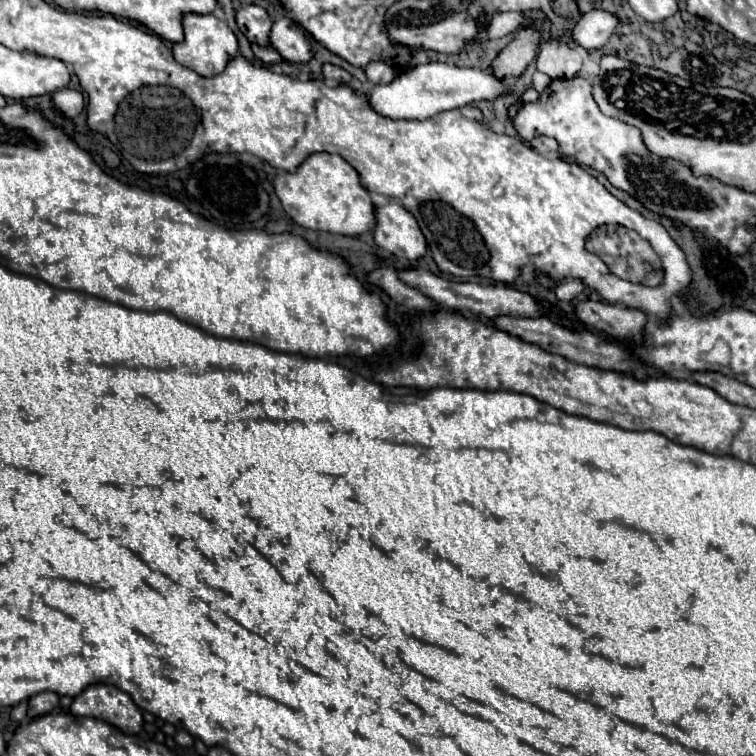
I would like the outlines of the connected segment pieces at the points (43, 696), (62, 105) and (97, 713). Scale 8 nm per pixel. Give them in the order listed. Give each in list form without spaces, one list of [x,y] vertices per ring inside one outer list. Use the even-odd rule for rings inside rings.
[[[40,692],[28,700],[28,718],[38,718],[50,714],[58,706],[58,696],[54,692]]]
[[[64,88],[64,90],[54,92],[54,104],[56,104],[56,108],[58,108],[64,116],[74,118],[74,116],[78,116],[78,114],[84,110],[84,96],[82,96],[82,92],[78,92],[78,90]]]
[[[94,684],[84,688],[72,702],[70,712],[74,716],[100,718],[124,734],[138,734],[142,728],[142,712],[132,698],[116,686]]]

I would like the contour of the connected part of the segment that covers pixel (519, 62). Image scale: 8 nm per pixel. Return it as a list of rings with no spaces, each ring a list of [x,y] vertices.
[[[530,28],[518,30],[516,38],[498,54],[496,62],[492,64],[494,74],[498,78],[520,76],[526,70],[528,62],[534,60],[538,42],[540,42],[540,32],[530,30]]]

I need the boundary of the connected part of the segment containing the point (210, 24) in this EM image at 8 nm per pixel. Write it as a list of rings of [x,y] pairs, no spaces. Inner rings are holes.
[[[184,14],[182,16],[182,26],[184,26],[184,40],[172,44],[172,52],[176,62],[180,62],[186,68],[192,68],[200,76],[216,76],[220,74],[230,58],[236,56],[238,52],[238,40],[234,32],[228,28],[224,20],[220,20],[214,14]]]

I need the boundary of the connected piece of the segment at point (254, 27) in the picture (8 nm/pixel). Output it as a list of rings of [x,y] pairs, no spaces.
[[[240,4],[236,8],[236,24],[240,32],[260,46],[270,46],[268,34],[272,28],[272,20],[268,12],[258,4]]]

